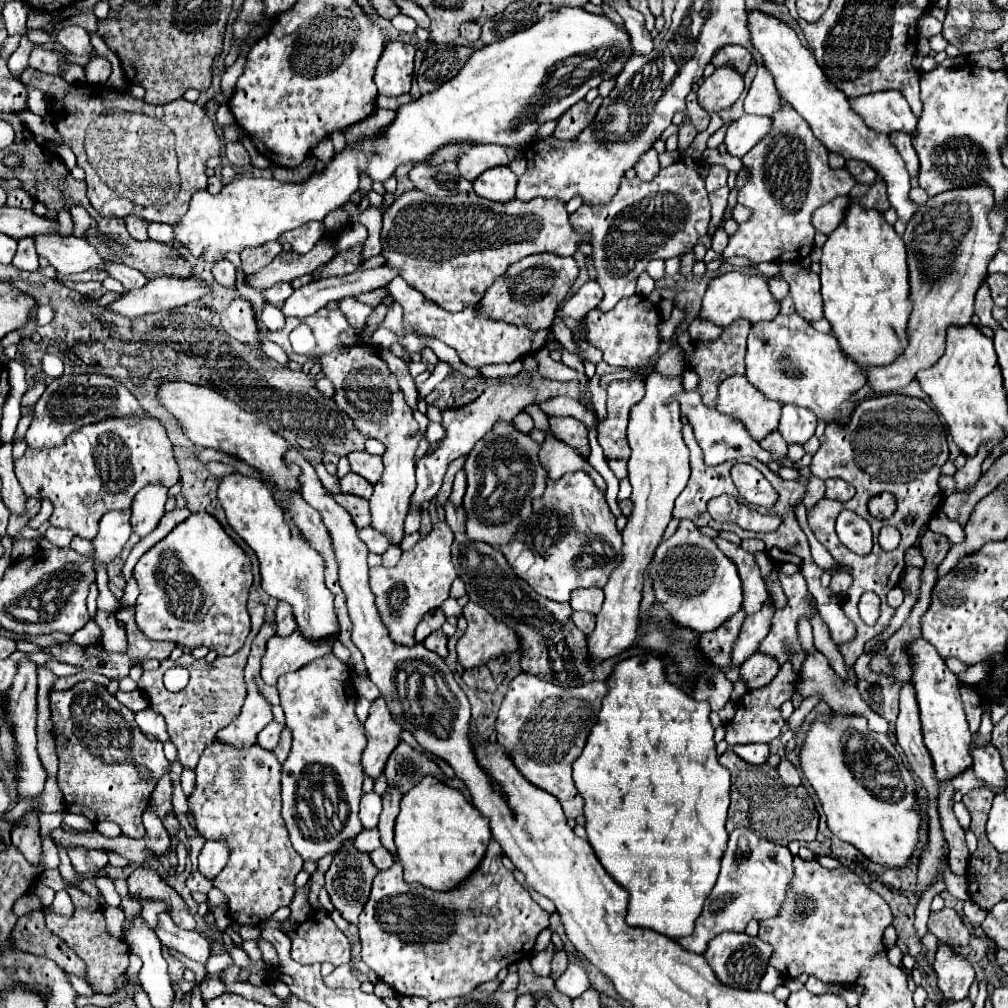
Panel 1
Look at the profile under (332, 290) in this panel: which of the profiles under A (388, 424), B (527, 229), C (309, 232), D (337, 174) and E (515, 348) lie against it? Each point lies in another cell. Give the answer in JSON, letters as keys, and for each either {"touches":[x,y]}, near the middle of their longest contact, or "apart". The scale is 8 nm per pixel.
{"A":{"touches":[308,315]},"B":{"touches":[392,268]},"C":"apart","D":"apart","E":{"touches":[390,280]}}

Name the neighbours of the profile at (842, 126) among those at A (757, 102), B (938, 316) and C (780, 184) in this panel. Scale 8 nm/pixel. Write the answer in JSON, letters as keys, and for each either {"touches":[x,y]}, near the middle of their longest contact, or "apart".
{"A":{"touches":[770,74]},"B":{"touches":[912,215]},"C":{"touches":[807,123]}}

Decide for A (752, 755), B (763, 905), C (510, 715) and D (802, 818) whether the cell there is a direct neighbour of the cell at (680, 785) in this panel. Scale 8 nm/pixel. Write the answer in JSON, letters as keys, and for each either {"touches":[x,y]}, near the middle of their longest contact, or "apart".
{"A":"apart","B":{"touches":[707,896]},"C":{"touches":[584,747]},"D":{"touches":[722,764]}}

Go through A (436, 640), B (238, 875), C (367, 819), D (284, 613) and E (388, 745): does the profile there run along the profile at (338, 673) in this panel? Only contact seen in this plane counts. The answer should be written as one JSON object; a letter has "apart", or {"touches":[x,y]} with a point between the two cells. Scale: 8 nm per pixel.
{"A":"apart","B":{"touches":[281,806]},"C":{"touches":[358,811]},"D":"apart","E":{"touches":[362,749]}}

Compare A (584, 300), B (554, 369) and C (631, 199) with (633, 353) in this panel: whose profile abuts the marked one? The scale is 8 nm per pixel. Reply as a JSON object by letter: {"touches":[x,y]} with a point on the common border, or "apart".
{"A":{"touches":[589,310]},"B":"apart","C":{"touches":[615,304]}}

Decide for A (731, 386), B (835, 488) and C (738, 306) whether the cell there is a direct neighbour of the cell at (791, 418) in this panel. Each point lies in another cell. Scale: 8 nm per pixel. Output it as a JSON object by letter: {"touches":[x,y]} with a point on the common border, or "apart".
{"A":{"touches":[779,417]},"B":"apart","C":"apart"}

